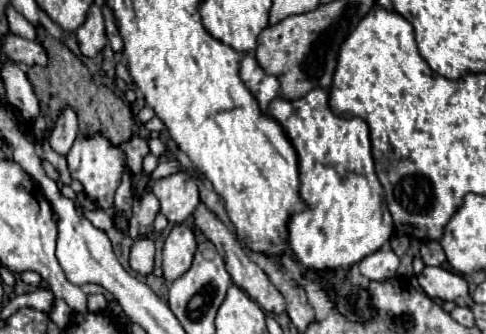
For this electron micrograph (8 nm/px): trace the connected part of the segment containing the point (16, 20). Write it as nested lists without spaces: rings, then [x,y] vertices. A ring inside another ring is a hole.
[[[7,6],[7,22],[9,22],[9,30],[21,38],[27,38],[27,40],[35,40],[37,34],[35,34],[35,26],[25,20],[17,10],[13,10],[13,6]]]

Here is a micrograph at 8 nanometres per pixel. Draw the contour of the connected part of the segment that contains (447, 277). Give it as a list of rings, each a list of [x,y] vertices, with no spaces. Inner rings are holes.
[[[425,266],[423,272],[417,276],[421,288],[425,290],[427,296],[447,300],[447,302],[457,302],[459,306],[467,306],[469,302],[469,292],[467,292],[467,282],[457,276],[455,272],[449,272],[445,268],[435,268],[435,266]]]

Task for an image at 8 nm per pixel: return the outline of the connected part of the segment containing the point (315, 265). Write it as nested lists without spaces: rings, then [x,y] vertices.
[[[313,88],[309,94],[297,100],[285,100],[277,96],[269,104],[269,114],[285,128],[289,140],[299,154],[301,170],[301,196],[309,204],[307,210],[293,214],[289,220],[289,248],[293,250],[299,264],[307,270],[347,270],[367,254],[377,252],[394,235],[391,214],[385,206],[383,186],[375,174],[375,162],[371,154],[369,126],[361,118],[343,120],[329,108],[327,88]]]

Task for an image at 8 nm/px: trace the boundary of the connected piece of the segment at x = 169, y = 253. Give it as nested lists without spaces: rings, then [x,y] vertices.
[[[179,224],[169,232],[163,246],[163,278],[167,282],[177,280],[189,270],[195,248],[197,248],[197,240],[189,226]]]

